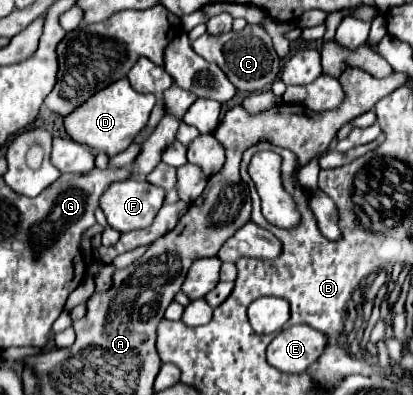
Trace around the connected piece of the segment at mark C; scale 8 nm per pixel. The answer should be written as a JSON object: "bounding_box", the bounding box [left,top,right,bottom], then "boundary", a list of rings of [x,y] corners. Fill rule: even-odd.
{"bounding_box":[192,25,280,91],"boundary":[[[246,25],[242,31],[230,31],[218,37],[206,33],[192,43],[192,49],[206,61],[216,63],[238,91],[262,91],[268,83],[276,81],[280,73],[280,57],[276,55],[268,33],[260,25]]]}

